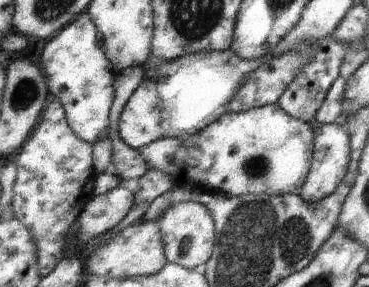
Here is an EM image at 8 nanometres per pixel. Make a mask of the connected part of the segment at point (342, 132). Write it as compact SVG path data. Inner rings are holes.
M340 121L323 124L315 128L314 134L311 169L298 195L304 202L320 202L325 196L332 194L345 178L351 160L351 146L349 146L351 140L345 124Z

